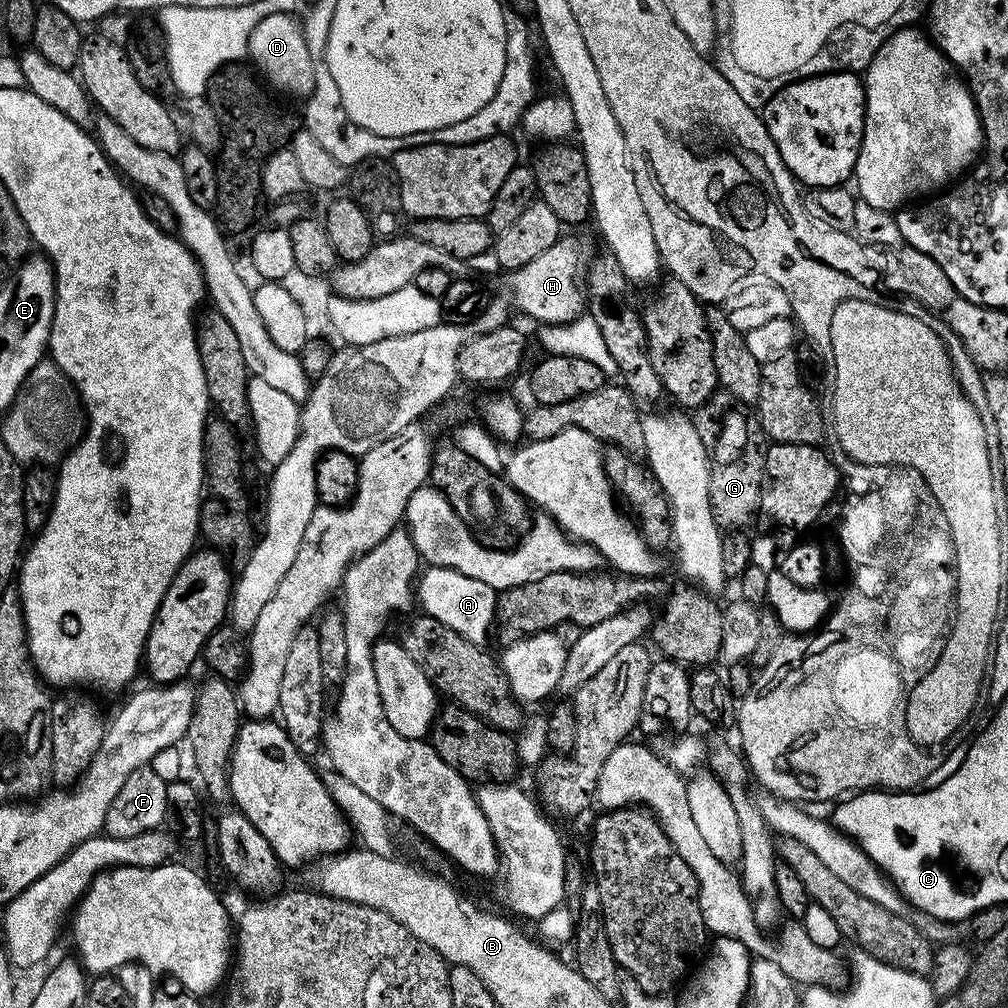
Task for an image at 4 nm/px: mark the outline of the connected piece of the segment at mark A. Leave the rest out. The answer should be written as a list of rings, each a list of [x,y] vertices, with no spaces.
[[[430,566],[421,571],[418,576],[418,604],[425,615],[435,618],[437,623],[446,625],[466,638],[481,645],[495,623],[496,601],[498,592],[494,590],[487,579],[464,574],[450,568]]]

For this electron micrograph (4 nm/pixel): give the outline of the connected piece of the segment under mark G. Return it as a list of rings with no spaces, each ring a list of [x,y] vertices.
[[[718,390],[701,408],[695,409],[691,422],[706,446],[710,466],[710,506],[717,524],[724,530],[744,530],[760,507],[764,481],[765,449],[756,445],[757,429],[739,412],[732,395]]]

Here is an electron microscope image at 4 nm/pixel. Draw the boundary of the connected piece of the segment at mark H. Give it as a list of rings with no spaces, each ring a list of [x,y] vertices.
[[[565,235],[550,250],[545,250],[534,258],[534,262],[526,262],[526,266],[515,269],[508,280],[508,288],[512,291],[511,303],[520,312],[525,312],[532,320],[538,320],[541,325],[564,324],[578,319],[586,308],[586,288],[582,283],[582,273],[586,268],[586,256],[584,260],[584,244],[574,237]]]

